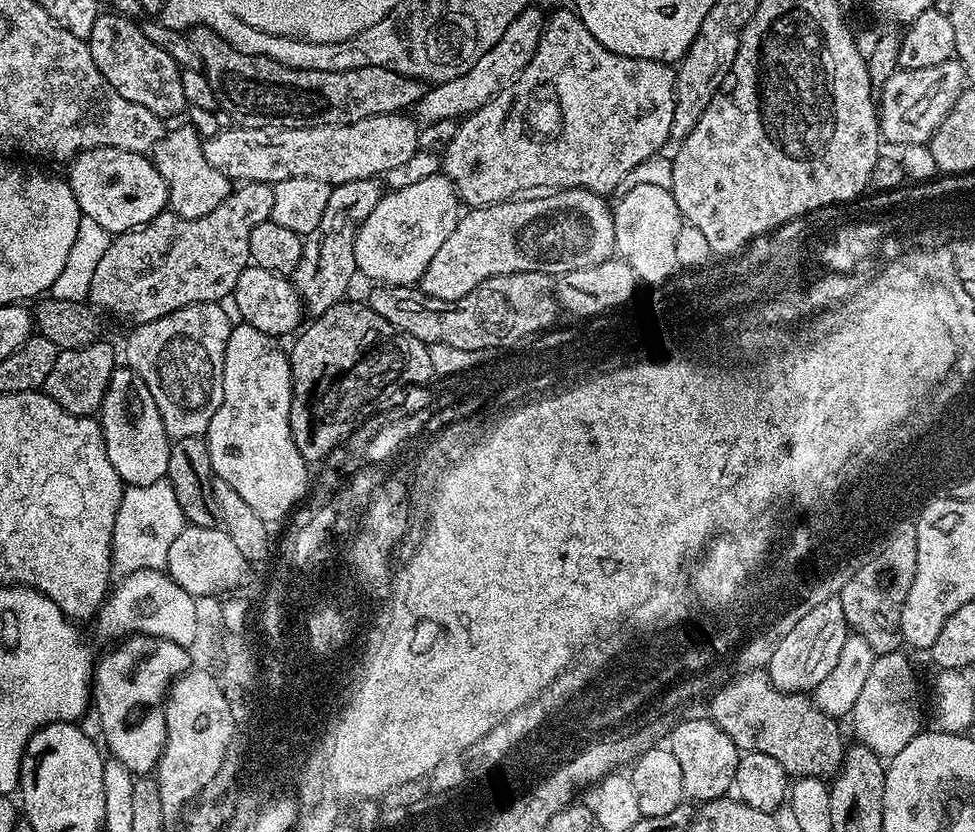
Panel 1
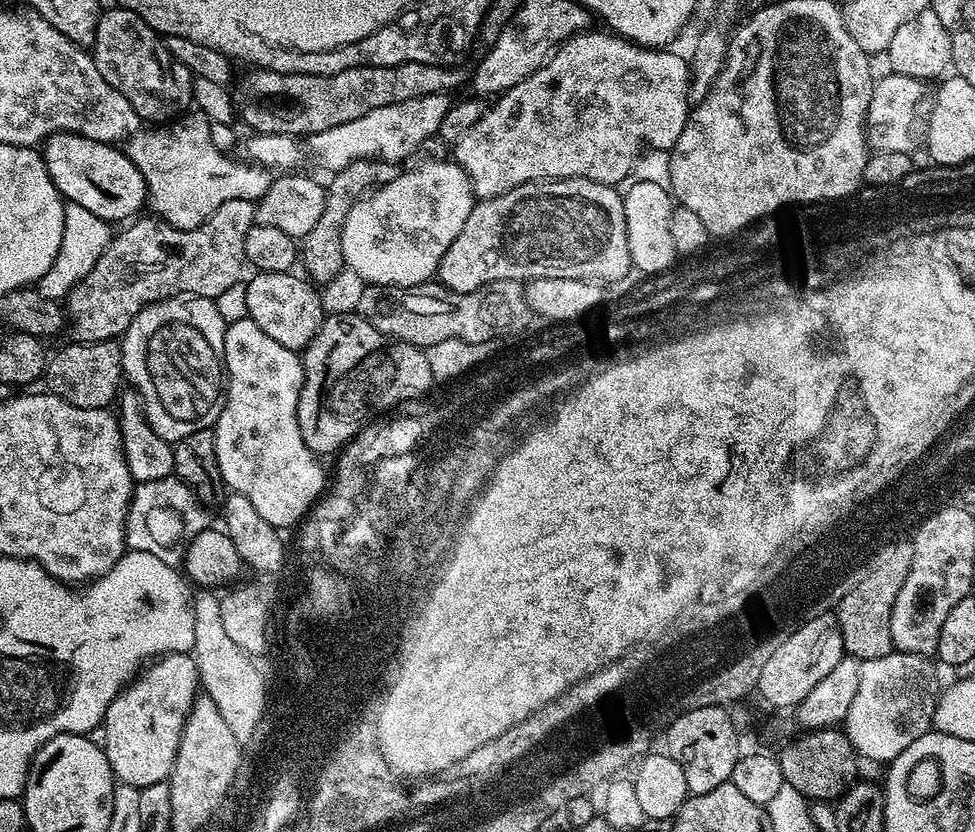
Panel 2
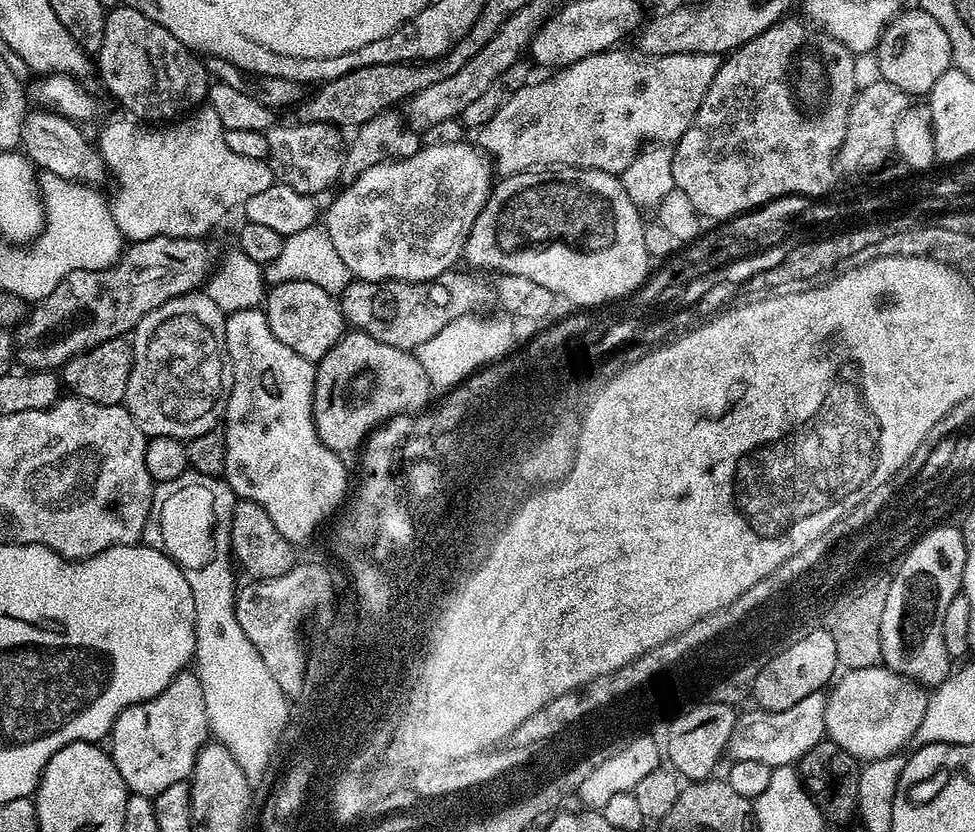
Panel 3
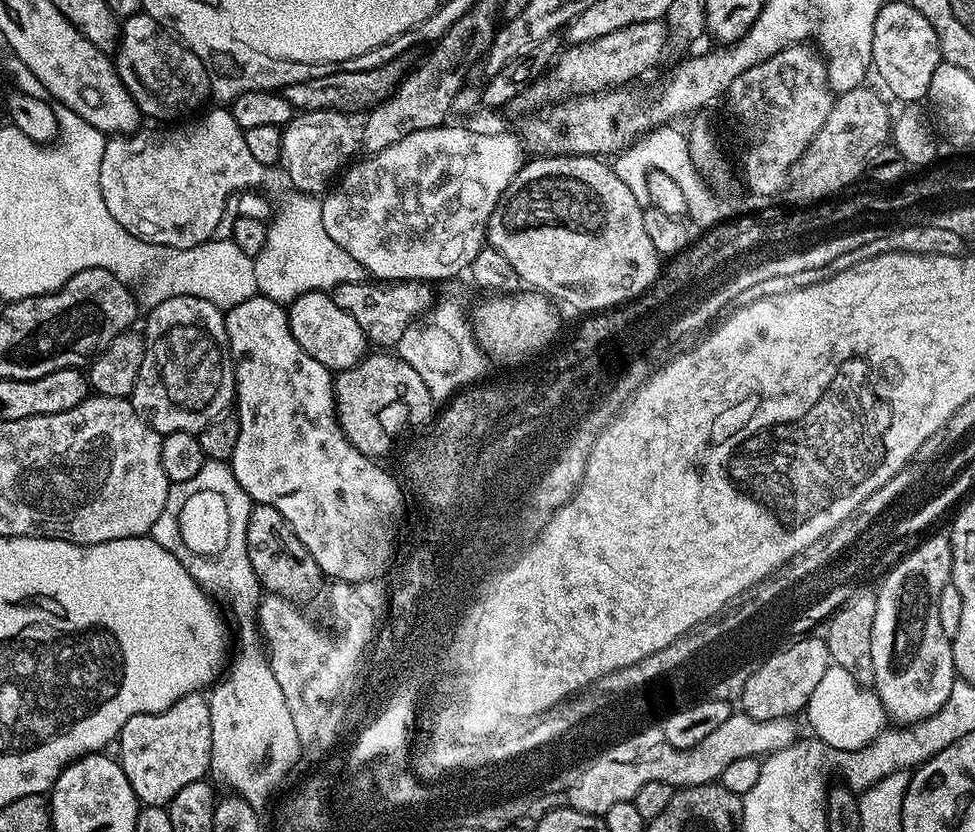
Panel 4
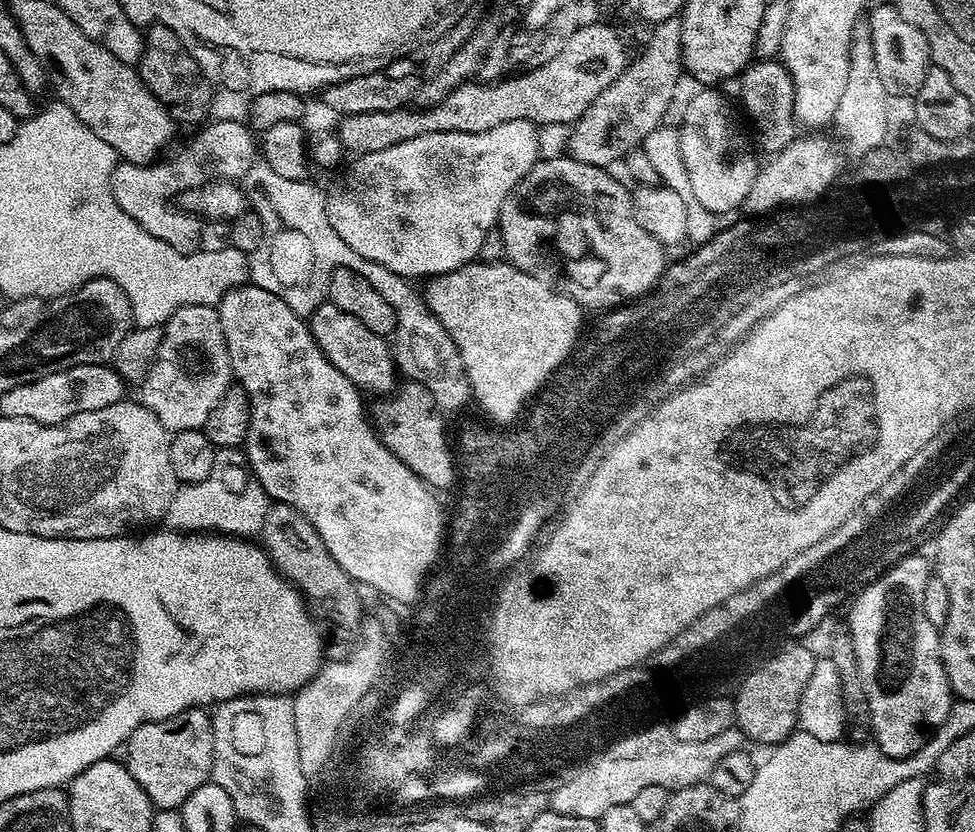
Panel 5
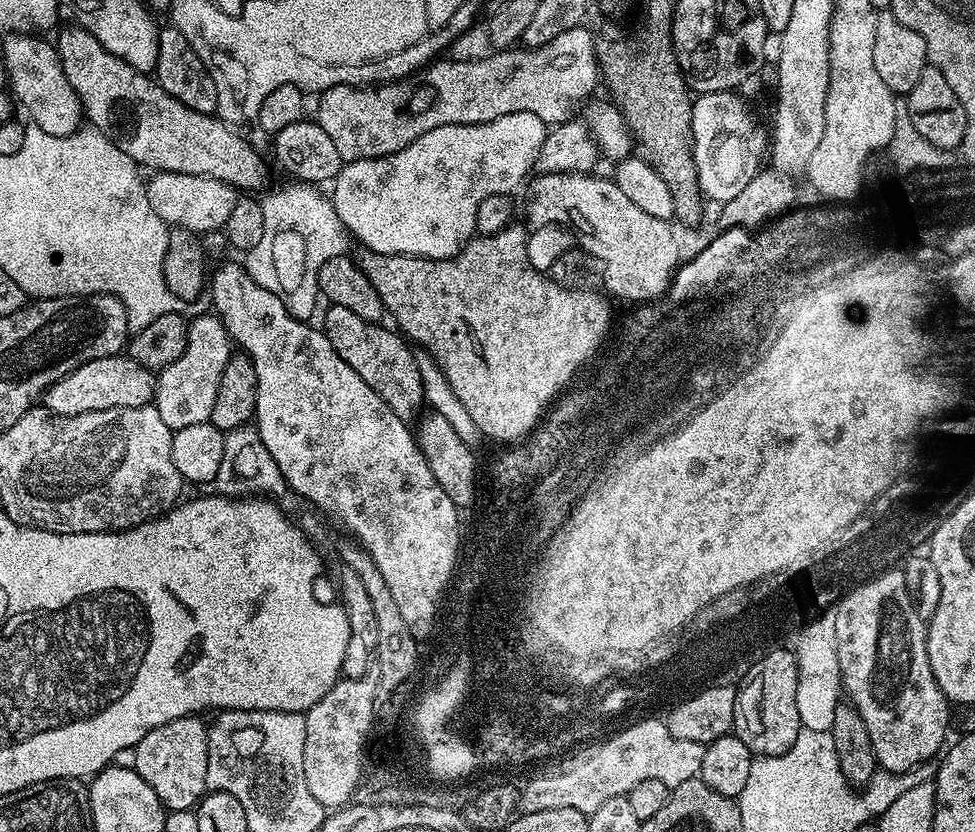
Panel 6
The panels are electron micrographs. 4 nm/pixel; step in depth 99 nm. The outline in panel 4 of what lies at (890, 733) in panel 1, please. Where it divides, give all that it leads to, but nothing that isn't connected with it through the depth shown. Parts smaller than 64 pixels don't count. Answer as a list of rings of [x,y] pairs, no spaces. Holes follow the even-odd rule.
[[[833,663],[829,664],[826,674],[822,674],[814,694],[810,694],[807,716],[811,735],[827,748],[836,748],[840,752],[858,750],[874,742],[886,728],[884,707],[875,691],[866,690],[865,685],[854,682],[847,670]]]

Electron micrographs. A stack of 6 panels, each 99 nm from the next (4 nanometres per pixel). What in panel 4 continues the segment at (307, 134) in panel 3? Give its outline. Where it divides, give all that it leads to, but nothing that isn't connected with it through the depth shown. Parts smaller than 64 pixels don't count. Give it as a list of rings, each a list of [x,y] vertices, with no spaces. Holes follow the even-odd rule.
[[[335,110],[310,111],[297,113],[284,126],[278,164],[284,168],[297,193],[307,196],[325,193],[332,176],[334,178],[351,161],[350,156],[358,148],[358,138],[349,120],[345,113]]]

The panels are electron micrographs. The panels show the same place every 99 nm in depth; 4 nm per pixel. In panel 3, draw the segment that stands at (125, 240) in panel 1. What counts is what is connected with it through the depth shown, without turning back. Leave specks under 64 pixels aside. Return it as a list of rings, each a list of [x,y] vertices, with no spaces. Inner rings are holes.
[[[169,236],[138,240],[129,243],[123,249],[120,259],[108,268],[74,270],[66,274],[66,278],[62,278],[62,282],[58,282],[58,286],[50,290],[45,300],[39,301],[33,307],[36,309],[33,312],[31,309],[15,329],[15,359],[19,363],[21,360],[23,367],[28,370],[56,370],[102,342],[119,336],[127,337],[135,329],[136,323],[146,314],[150,314],[150,310],[162,306],[167,300],[197,291],[203,280],[205,283],[210,267],[208,268],[208,248],[204,243],[200,238],[187,240]]]

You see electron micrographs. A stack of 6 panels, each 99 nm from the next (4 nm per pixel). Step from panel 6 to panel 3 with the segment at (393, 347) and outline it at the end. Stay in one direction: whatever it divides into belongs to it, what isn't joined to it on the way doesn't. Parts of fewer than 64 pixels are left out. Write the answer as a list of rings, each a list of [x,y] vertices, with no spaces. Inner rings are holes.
[[[290,281],[271,285],[266,292],[266,311],[278,342],[313,362],[320,361],[346,331],[346,321],[337,297],[312,282]]]

